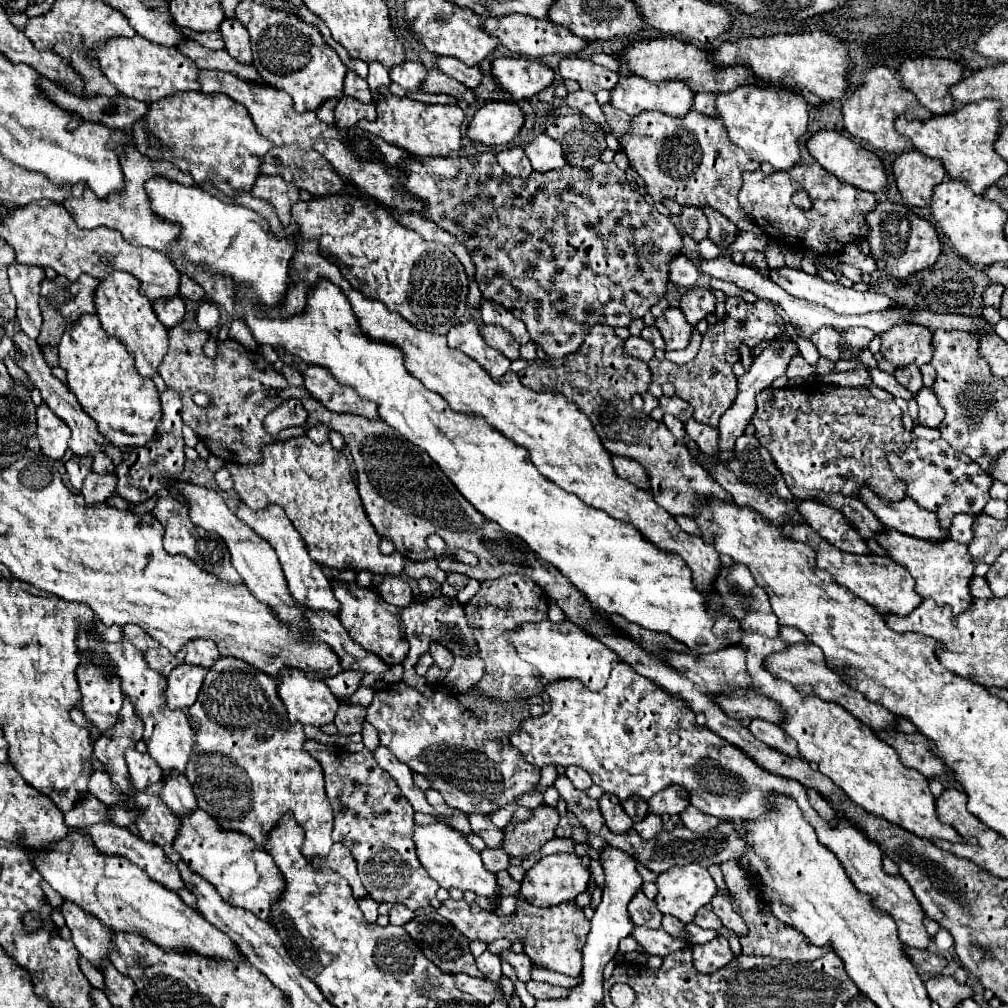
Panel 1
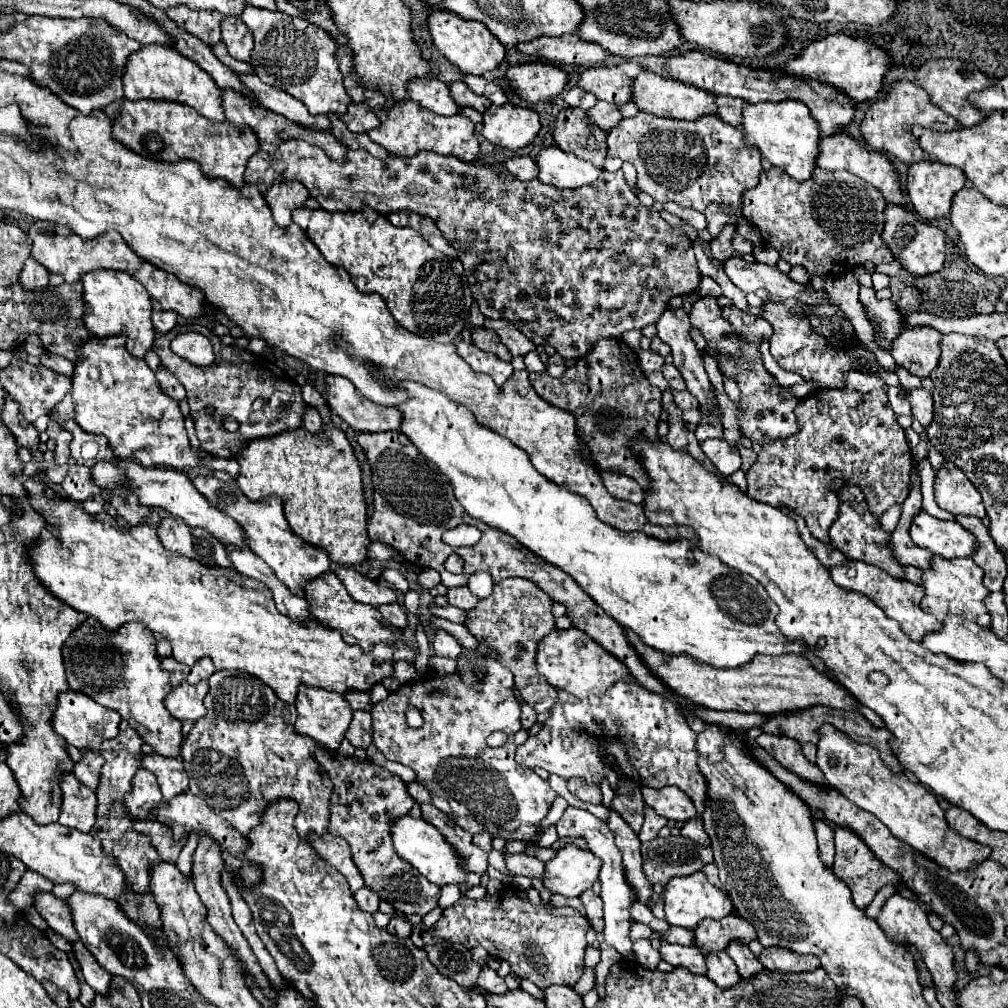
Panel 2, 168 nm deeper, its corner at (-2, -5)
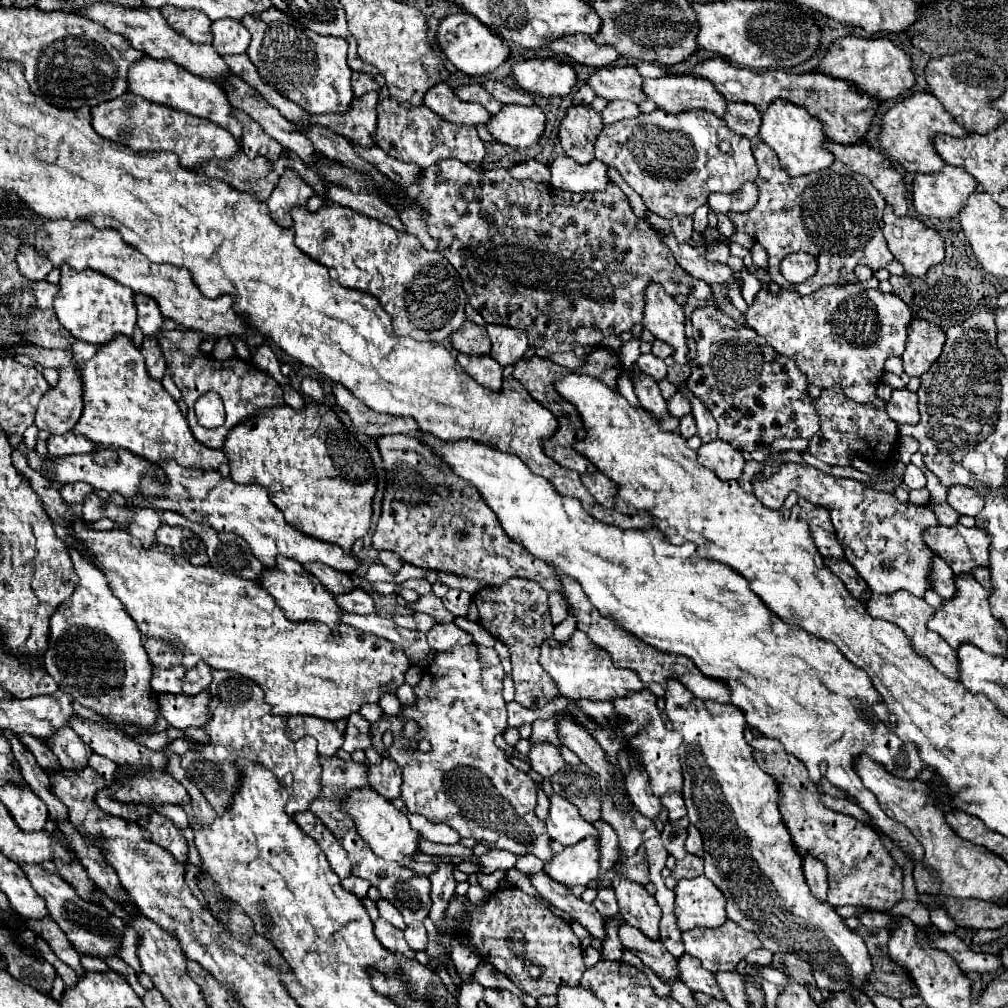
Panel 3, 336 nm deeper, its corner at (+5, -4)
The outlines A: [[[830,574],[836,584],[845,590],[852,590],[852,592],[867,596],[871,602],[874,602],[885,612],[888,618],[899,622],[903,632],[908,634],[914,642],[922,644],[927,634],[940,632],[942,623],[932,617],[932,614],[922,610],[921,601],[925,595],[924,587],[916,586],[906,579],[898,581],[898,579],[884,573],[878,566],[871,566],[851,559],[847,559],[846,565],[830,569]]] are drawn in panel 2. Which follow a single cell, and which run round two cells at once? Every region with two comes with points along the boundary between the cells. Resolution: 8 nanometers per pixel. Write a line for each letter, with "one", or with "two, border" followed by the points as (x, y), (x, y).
A: one

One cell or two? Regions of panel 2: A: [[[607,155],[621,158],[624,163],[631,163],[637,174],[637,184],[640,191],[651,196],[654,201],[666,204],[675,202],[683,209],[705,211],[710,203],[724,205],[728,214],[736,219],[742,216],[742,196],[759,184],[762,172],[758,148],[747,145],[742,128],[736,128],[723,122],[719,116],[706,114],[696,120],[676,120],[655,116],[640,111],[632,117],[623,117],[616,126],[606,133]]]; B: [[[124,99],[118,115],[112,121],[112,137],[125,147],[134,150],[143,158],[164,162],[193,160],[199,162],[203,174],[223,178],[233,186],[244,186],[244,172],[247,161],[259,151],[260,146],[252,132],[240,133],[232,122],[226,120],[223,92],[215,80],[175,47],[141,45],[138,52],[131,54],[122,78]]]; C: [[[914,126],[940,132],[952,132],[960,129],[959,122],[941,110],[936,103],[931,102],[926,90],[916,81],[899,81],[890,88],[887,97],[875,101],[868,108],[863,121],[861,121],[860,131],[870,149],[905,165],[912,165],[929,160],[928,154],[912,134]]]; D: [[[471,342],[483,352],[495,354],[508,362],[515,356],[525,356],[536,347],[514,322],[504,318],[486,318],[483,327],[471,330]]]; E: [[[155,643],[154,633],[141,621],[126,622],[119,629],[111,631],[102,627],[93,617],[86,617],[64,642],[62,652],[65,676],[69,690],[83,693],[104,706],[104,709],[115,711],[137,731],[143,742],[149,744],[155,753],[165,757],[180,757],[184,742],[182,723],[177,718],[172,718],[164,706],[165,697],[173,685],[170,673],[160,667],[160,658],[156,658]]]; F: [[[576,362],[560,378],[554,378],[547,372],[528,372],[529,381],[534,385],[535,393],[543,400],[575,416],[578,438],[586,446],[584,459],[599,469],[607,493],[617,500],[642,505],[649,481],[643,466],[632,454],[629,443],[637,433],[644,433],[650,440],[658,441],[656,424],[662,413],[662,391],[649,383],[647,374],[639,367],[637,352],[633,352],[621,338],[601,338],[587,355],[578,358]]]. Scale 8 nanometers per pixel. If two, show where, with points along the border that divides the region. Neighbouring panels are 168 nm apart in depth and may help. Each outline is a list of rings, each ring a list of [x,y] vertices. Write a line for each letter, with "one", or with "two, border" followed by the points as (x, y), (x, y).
A: one
B: two, border (124, 99), (150, 98), (177, 101), (189, 105), (201, 115), (211, 120), (225, 120)
C: one
D: two, border (483, 327), (490, 329), (499, 338), (512, 357)
E: one
F: two, border (601, 474), (604, 471), (622, 473), (630, 477), (645, 491)

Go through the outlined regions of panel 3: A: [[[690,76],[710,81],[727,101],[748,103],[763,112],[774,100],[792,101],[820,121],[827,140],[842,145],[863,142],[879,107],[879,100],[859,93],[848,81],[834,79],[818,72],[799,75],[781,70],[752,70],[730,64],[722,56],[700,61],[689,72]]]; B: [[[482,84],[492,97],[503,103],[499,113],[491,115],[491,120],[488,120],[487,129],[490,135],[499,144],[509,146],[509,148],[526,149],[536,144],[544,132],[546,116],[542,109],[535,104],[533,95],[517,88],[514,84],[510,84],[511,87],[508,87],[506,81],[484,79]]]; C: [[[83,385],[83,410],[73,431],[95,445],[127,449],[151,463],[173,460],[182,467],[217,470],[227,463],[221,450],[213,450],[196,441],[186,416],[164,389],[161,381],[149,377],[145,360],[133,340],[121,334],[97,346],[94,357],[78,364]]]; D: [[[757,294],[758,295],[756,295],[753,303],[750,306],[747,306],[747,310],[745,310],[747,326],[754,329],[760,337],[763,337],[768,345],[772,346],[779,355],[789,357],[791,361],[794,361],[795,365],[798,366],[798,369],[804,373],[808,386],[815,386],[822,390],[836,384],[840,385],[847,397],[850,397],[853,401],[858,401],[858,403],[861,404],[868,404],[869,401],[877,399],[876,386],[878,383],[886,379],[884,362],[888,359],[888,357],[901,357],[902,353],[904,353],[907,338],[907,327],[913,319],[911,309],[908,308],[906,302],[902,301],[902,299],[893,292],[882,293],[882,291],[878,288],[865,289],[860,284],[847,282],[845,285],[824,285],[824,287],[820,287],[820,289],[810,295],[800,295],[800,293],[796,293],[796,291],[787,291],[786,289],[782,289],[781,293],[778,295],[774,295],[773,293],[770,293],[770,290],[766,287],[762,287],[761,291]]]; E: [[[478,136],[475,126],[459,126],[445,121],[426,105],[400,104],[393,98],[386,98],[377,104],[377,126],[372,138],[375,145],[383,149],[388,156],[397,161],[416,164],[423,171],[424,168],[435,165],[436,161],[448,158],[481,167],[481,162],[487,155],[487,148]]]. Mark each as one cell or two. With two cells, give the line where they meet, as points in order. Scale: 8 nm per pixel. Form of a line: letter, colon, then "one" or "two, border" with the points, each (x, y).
A: one
B: two, border (534, 104), (520, 105), (510, 103), (503, 105)
C: one
D: one
E: one

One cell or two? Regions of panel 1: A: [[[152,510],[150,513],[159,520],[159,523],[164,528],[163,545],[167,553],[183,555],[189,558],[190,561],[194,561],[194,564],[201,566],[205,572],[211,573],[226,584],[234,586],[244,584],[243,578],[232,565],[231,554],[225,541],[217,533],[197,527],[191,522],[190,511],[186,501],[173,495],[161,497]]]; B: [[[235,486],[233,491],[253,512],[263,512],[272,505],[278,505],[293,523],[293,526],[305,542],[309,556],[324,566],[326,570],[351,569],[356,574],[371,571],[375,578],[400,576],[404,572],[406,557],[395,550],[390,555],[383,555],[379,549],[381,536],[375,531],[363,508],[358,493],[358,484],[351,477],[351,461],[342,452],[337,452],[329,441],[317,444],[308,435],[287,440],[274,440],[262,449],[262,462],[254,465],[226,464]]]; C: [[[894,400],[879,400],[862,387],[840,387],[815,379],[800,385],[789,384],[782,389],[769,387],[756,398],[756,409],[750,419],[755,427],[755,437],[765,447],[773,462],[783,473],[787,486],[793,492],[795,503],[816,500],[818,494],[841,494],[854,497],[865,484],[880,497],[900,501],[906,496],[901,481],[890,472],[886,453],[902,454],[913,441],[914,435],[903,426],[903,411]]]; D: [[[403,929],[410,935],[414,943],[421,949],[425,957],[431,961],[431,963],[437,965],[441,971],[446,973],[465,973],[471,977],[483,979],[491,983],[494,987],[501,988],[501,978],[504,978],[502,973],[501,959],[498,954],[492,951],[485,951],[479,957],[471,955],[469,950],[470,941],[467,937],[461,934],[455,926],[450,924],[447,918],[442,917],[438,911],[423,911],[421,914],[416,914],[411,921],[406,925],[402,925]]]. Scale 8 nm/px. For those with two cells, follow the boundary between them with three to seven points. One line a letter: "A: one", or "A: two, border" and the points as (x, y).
A: one
B: one
C: one
D: two, border (476, 958), (476, 966), (486, 977), (492, 980), (499, 980)

